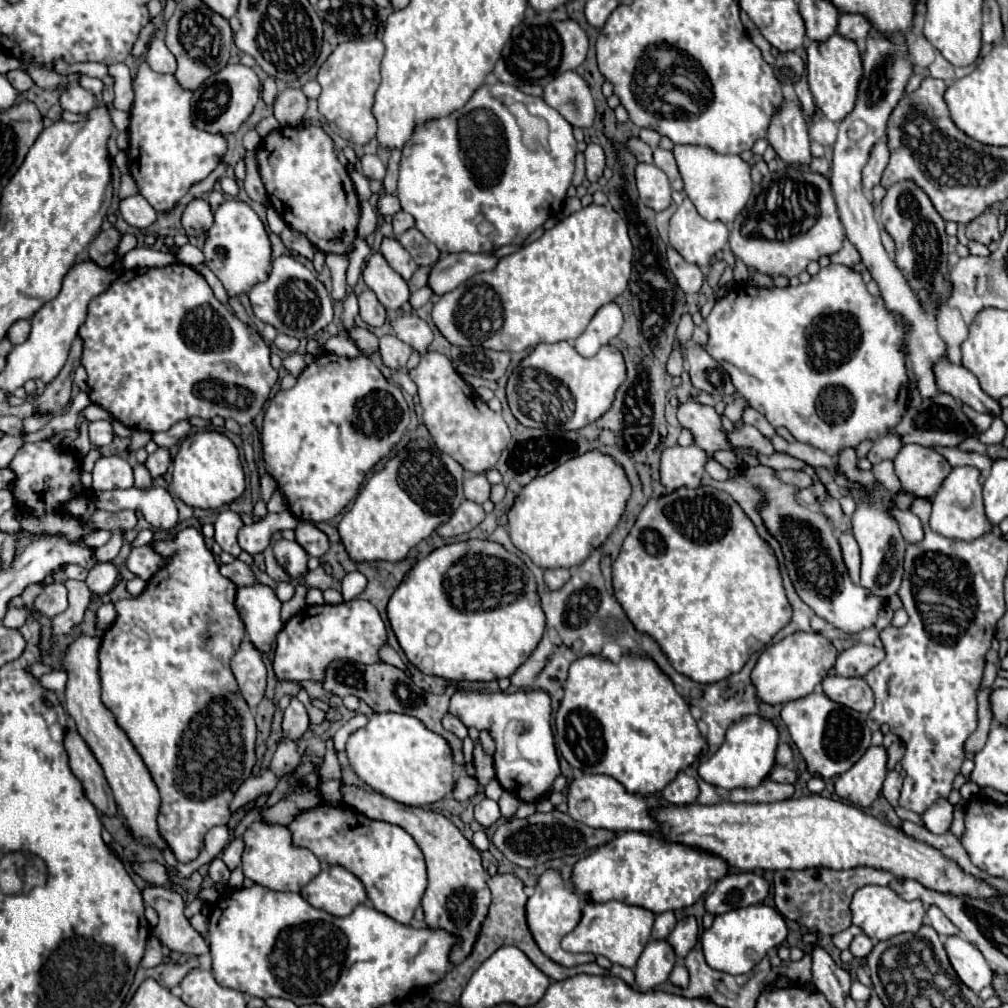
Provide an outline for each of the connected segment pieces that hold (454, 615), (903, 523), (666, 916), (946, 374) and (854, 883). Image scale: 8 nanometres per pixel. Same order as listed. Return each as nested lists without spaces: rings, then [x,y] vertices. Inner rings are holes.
[[[484,539],[450,543],[420,559],[390,597],[388,621],[408,661],[422,673],[446,681],[494,681],[510,677],[536,649],[546,625],[532,571],[520,557]]]
[[[894,509],[894,517],[900,525],[900,531],[904,535],[904,539],[908,543],[918,543],[922,541],[924,537],[924,529],[922,529],[922,523],[918,521],[918,517],[914,517],[914,513],[910,511],[900,511],[900,509]]]
[[[672,911],[656,915],[654,927],[652,927],[652,939],[666,939],[672,933],[674,925],[676,925],[676,915]]]
[[[942,359],[940,363],[934,365],[934,373],[936,373],[938,389],[942,393],[950,393],[952,397],[970,405],[978,413],[1000,417],[1002,407],[998,405],[998,401],[980,389],[978,379],[966,367],[954,365],[948,359]]]
[[[856,867],[850,871],[832,871],[832,869],[802,869],[802,871],[776,871],[774,873],[774,903],[776,909],[786,917],[792,919],[804,927],[808,927],[812,933],[820,933],[820,935],[836,935],[840,931],[844,931],[846,927],[852,925],[852,915],[850,915],[850,901],[852,895],[864,887],[864,885],[892,885],[898,877],[888,873],[888,871],[878,871],[878,869],[870,869],[870,867]]]

